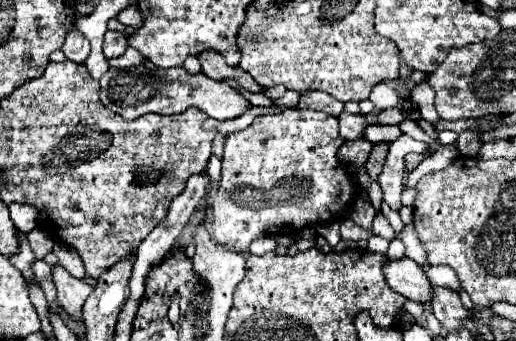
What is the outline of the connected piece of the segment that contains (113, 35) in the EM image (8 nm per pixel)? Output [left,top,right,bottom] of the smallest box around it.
[104,31,128,59]

